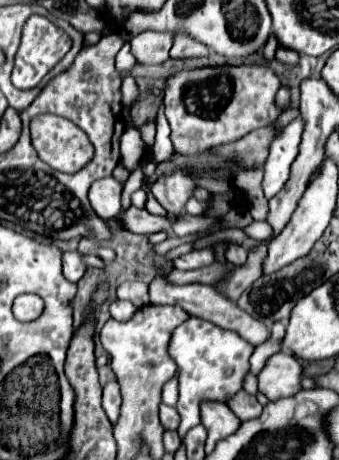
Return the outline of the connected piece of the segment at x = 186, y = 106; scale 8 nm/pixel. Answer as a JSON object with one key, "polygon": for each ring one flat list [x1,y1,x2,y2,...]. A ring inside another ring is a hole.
{"polygon":[[240,64,240,66,206,66,180,70,166,80,164,104,166,118,172,128,176,152,194,154,212,146,240,140,248,132,268,126,280,114,274,106,274,96,280,80,270,66],[232,84,232,94,230,94]]}

